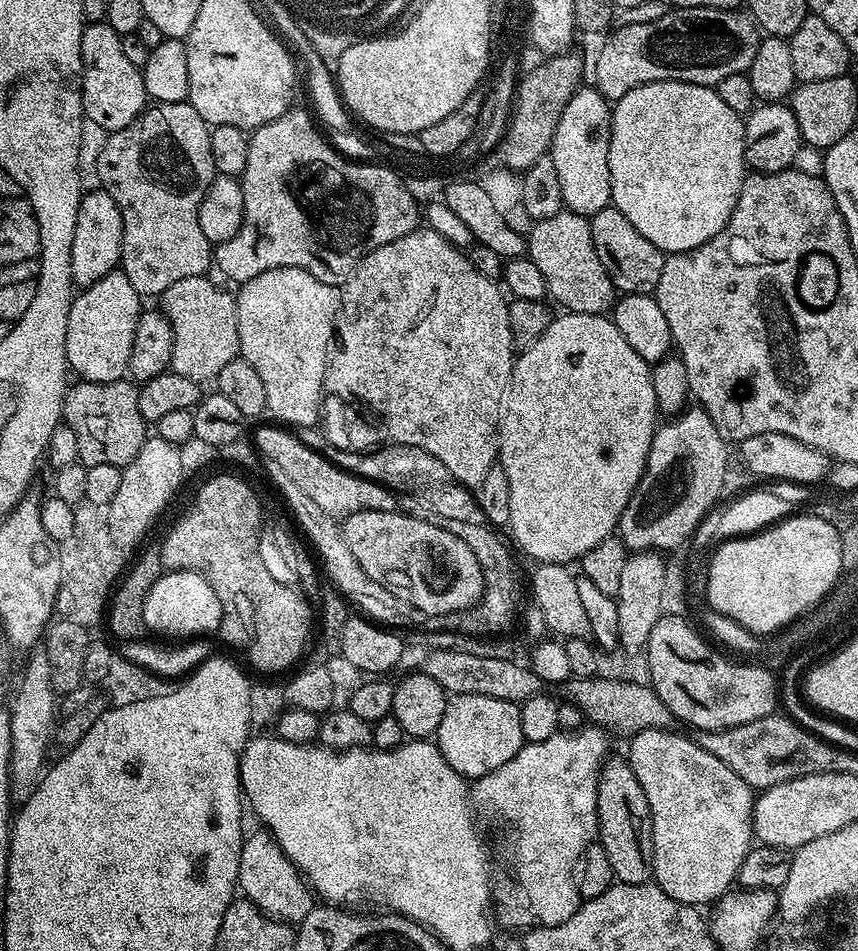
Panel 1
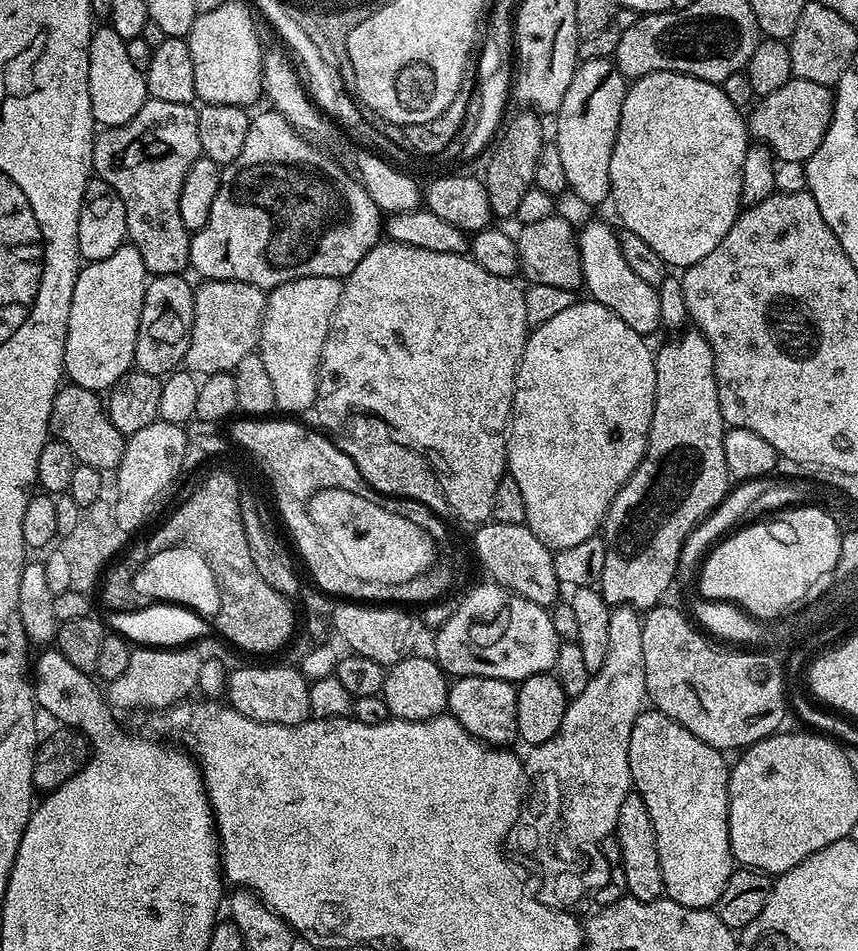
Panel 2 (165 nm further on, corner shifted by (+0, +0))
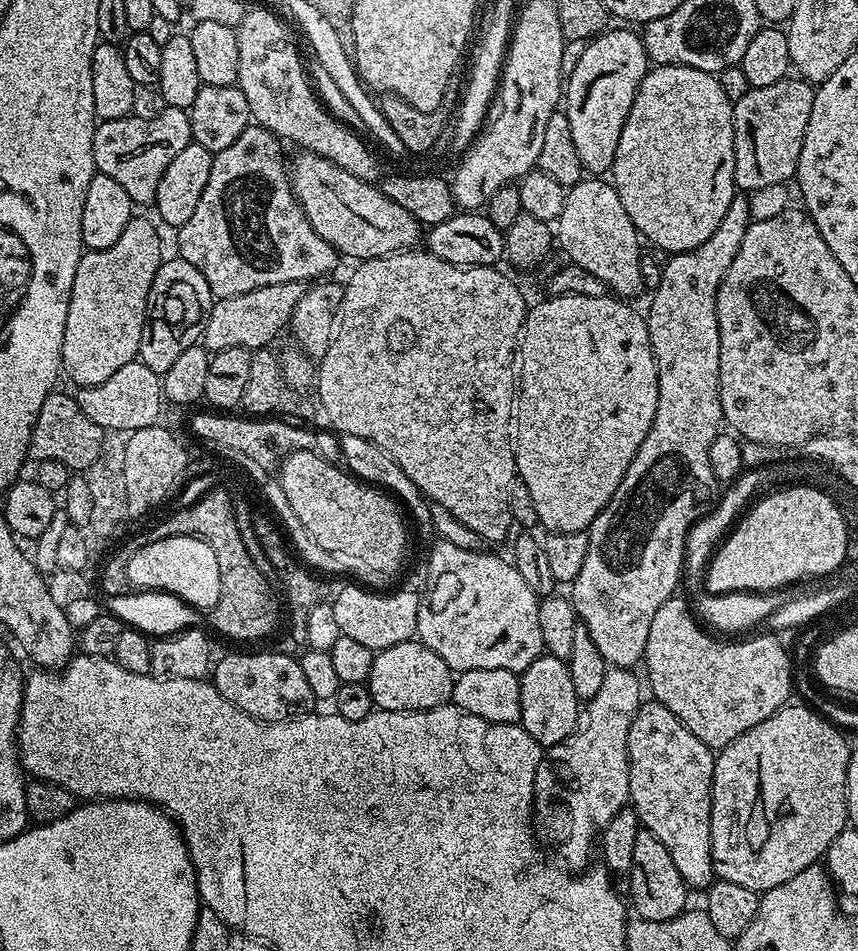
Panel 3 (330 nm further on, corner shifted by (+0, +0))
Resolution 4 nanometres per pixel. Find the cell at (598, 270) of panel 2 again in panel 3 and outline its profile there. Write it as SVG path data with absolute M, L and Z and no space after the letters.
M585 178L578 181L573 188L566 191L566 202L562 206L562 214L554 221L554 236L558 241L558 248L568 255L567 259L573 264L582 266L582 270L590 270L598 282L602 282L605 289L617 298L632 298L642 292L642 237L636 231L634 222L630 222L630 214L622 207L622 198L618 198L616 189L604 178Z

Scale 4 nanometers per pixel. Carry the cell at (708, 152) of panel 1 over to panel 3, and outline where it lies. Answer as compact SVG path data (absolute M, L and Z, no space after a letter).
M681 64L653 67L638 86L626 126L622 126L622 138L618 138L610 183L618 198L622 198L622 207L630 214L636 231L664 254L689 252L702 246L718 230L718 222L722 222L730 202L738 195L734 182L733 103L713 73Z

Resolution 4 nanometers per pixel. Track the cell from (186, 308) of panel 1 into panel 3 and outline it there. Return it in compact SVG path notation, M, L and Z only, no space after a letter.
M299 280L294 282L278 282L274 286L262 286L250 290L246 294L238 294L231 296L225 300L217 299L212 306L212 313L204 327L202 343L209 353L221 352L222 350L230 350L231 348L246 348L255 350L257 348L267 348L273 342L272 339L279 334L280 331L285 331L286 325L291 321L294 314L294 306L298 306L298 301L301 300L305 285Z

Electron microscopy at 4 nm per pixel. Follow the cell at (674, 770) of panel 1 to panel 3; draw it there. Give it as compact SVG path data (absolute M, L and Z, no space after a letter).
M654 698L641 703L638 714L634 714L634 722L630 722L630 738L628 739L628 765L630 766L630 794L628 799L635 808L641 825L670 850L670 858L678 874L688 883L689 889L707 889L713 883L712 843L710 842L710 810L712 809L712 779L716 758L713 749L701 742L697 736L686 730L684 723L666 706L662 706Z

